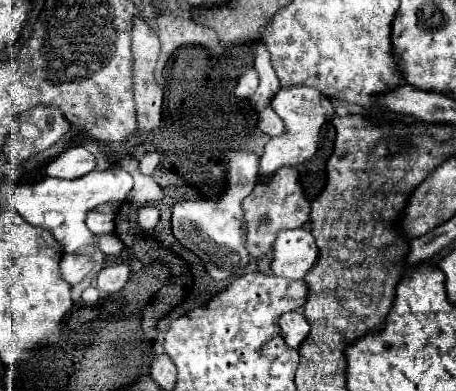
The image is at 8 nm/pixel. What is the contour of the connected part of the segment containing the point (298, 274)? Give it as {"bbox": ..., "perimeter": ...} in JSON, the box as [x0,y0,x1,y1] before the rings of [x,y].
{"bbox":[272,229,318,279],"perimeter":[[[286,229],[274,243],[272,271],[286,279],[304,279],[318,259],[316,239],[308,229]]]}

